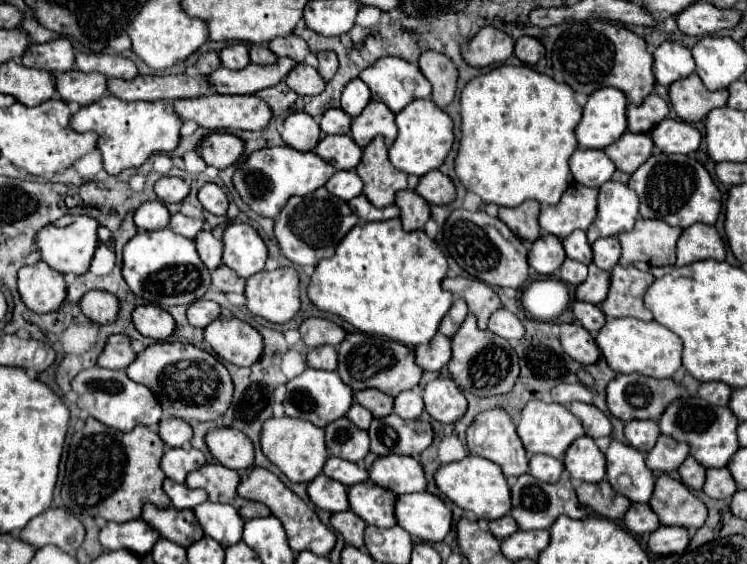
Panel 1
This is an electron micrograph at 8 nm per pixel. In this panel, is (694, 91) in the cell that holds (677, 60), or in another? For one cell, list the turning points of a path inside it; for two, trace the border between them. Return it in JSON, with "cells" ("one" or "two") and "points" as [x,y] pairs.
{"cells":"two","points":[[669,88],[671,86],[671,83],[677,82],[679,81],[679,79],[685,79],[685,77],[688,77],[689,75],[692,75],[695,72]]}

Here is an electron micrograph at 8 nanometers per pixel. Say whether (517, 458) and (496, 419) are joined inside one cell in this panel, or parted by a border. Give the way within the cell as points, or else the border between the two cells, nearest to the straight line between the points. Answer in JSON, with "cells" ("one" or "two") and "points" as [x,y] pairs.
{"cells":"one","points":[[500,441]]}

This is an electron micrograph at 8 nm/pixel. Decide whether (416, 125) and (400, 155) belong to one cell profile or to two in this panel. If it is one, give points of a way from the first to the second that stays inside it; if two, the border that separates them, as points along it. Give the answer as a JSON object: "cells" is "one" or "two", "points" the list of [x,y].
{"cells":"one","points":[[409,150]]}

